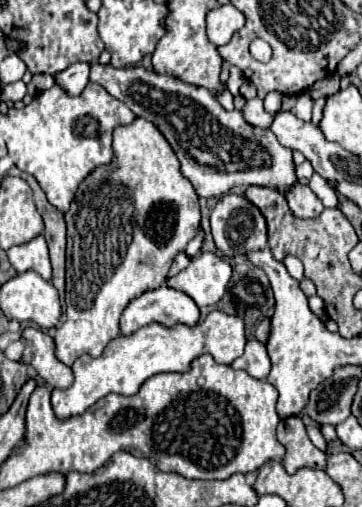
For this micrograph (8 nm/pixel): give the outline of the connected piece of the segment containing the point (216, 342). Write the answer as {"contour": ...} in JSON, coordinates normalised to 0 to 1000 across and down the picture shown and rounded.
{"contour":[[[580,615],[558,639],[541,643],[448,643],[448,639],[414,639],[387,651],[376,651],[359,663],[331,659],[298,682],[271,706],[254,706],[243,698],[227,698],[204,718],[204,757],[188,769],[144,769],[144,809],[155,824],[182,828],[199,821],[215,821],[238,813],[249,801],[260,801],[276,785],[293,777],[348,777],[365,781],[387,769],[387,761],[448,734],[519,734],[530,714],[569,698],[586,698],[586,706],[602,718],[641,718],[657,702],[669,702],[680,679],[674,663],[674,631],[657,623],[630,623],[619,615]]]}

